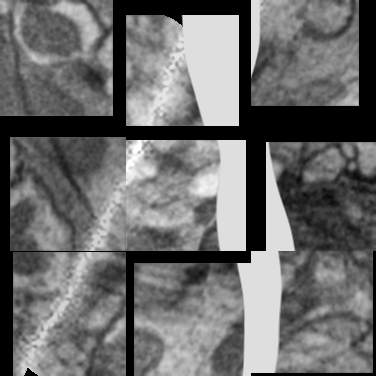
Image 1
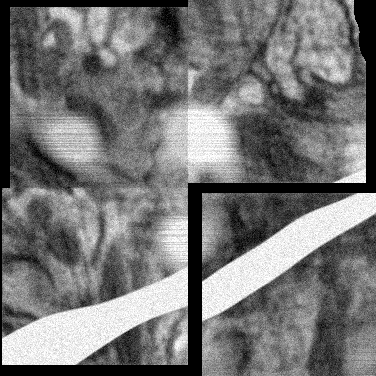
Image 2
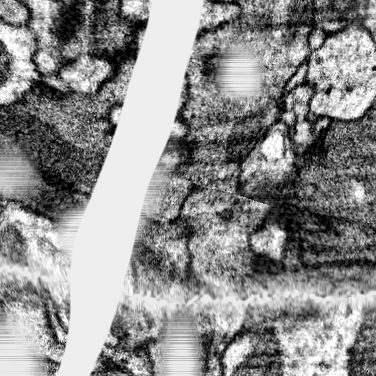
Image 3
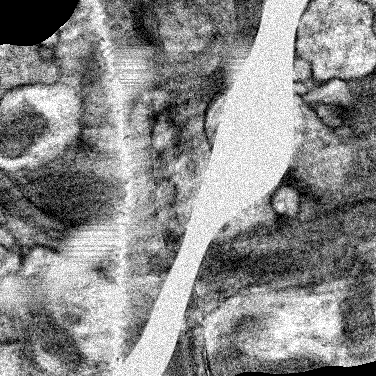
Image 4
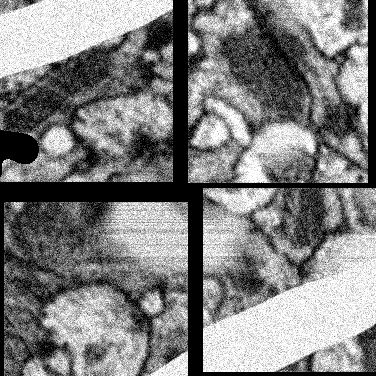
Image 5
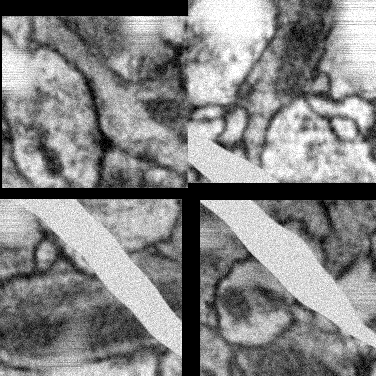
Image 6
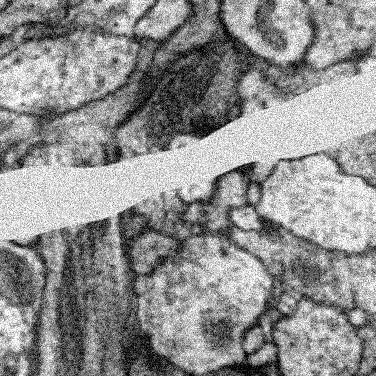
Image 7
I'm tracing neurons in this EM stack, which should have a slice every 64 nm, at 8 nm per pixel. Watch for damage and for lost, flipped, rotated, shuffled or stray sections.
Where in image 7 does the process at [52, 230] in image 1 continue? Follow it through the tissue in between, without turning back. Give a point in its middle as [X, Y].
[43, 79]

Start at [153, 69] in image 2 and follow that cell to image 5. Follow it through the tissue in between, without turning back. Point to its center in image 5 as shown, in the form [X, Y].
[163, 87]

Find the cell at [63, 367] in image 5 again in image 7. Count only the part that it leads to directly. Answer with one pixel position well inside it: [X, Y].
[253, 338]

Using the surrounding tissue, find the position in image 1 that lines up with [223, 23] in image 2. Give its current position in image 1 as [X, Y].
[321, 59]

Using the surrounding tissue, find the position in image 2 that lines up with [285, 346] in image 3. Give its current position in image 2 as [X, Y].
[253, 350]

